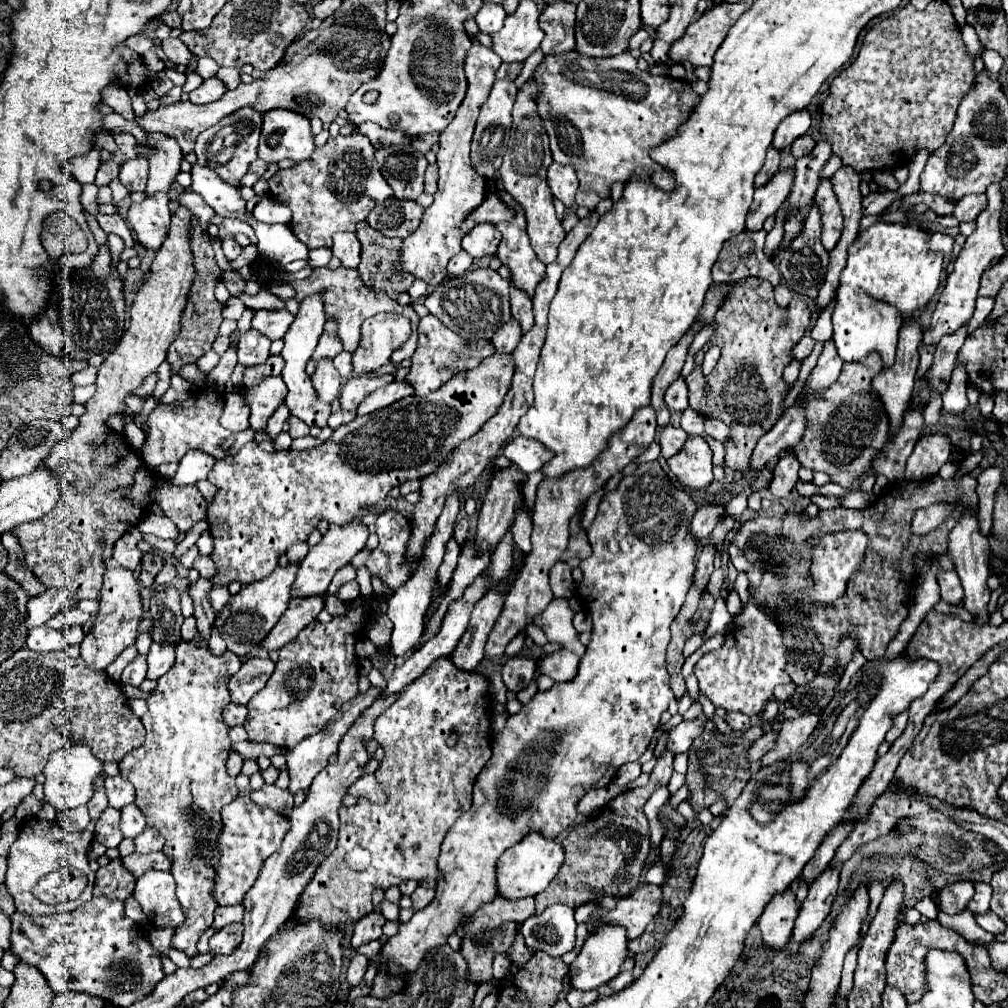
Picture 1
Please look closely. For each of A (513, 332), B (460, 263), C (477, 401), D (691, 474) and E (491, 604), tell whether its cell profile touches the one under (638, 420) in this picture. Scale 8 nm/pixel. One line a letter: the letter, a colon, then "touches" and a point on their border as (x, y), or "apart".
A: apart
B: apart
C: apart
D: apart
E: touches (495, 624)

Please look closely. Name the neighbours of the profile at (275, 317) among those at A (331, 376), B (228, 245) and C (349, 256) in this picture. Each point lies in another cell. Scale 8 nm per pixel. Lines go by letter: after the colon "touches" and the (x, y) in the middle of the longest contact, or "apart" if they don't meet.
A: apart
B: apart
C: apart

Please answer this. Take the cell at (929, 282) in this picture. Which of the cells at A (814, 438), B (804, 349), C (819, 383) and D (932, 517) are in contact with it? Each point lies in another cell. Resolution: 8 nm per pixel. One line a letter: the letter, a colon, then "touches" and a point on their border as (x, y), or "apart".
A: touches (866, 356)
B: apart
C: touches (837, 350)
D: apart

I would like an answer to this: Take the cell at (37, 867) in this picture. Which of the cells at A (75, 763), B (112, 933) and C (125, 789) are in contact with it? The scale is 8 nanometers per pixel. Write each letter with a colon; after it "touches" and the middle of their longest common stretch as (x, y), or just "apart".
A: touches (95, 789)
B: touches (52, 912)
C: touches (105, 791)

